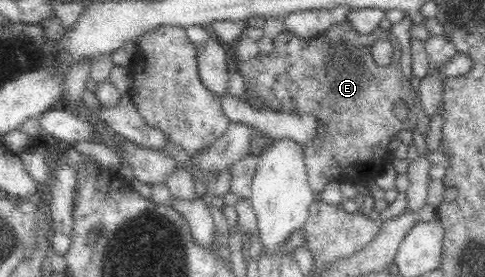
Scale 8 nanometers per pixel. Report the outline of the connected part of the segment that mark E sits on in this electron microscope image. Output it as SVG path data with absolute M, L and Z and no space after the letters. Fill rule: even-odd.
M344 22L328 28L326 34L308 38L300 38L289 32L282 31L274 37L274 50L270 54L258 54L254 58L237 60L235 72L242 77L244 88L239 94L239 100L248 103L252 97L259 98L262 109L273 110L284 114L310 114L315 122L320 122L324 128L324 136L315 131L310 143L302 143L305 156L307 179L315 194L330 181L336 178L345 180L360 180L360 174L374 174L382 170L388 157L390 140L402 129L415 129L426 136L430 118L420 112L418 91L412 89L409 80L403 76L400 68L401 45L398 39L381 27L372 34L358 34ZM377 40L389 40L394 47L394 54L389 65L380 67L372 58L371 49ZM396 104L405 104L407 117L400 119L394 111Z

